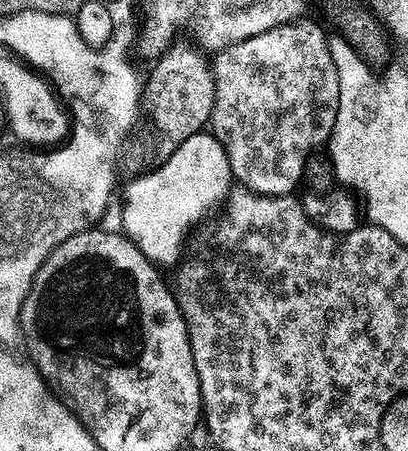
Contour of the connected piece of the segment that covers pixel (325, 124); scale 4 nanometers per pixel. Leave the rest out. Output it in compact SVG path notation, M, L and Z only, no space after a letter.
M294 20L280 26L269 28L269 32L261 32L261 36L249 36L249 40L241 40L237 44L229 44L224 50L214 55L211 75L215 81L215 99L209 123L210 133L214 134L225 148L227 159L231 165L231 173L240 183L259 194L291 194L294 186L304 181L307 160L312 157L314 146L328 141L333 132L333 124L337 120L337 104L339 103L339 81L337 80L337 64L333 64L333 56L327 43L328 31L323 31L315 22Z

